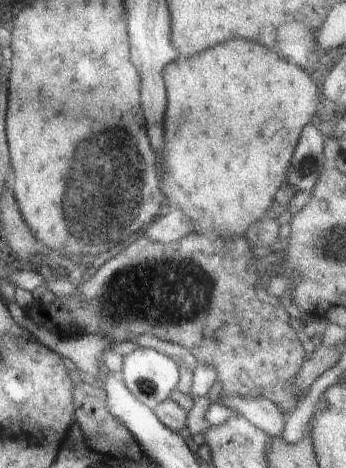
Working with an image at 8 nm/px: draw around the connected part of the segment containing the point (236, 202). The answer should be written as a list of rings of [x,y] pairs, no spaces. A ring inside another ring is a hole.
[[[234,38],[230,42],[218,44],[218,46],[206,50],[202,54],[196,54],[190,60],[176,60],[176,62],[168,64],[164,68],[164,82],[166,82],[166,90],[168,90],[168,104],[166,104],[166,114],[164,114],[166,134],[164,134],[164,146],[162,146],[162,168],[164,168],[162,180],[164,180],[166,190],[168,190],[166,198],[168,198],[172,208],[176,204],[176,208],[184,212],[186,218],[192,222],[194,233],[202,230],[202,234],[204,234],[204,230],[214,230],[212,235],[227,241],[227,247],[230,247],[234,245],[235,241],[245,236],[245,231],[252,222],[258,222],[264,218],[268,208],[274,202],[276,191],[282,184],[286,183],[286,174],[288,174],[288,168],[290,168],[290,162],[294,156],[298,136],[300,136],[304,126],[318,119],[321,109],[321,104],[318,102],[320,90],[314,86],[308,72],[286,62],[284,56],[280,56],[280,54],[276,54],[276,52],[256,44],[256,42],[248,42],[242,38]]]

